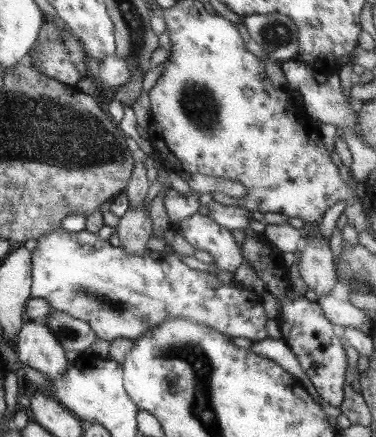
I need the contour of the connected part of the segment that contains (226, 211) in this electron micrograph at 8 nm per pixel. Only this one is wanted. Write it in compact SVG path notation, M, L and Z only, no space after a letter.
M198 193L201 206L207 208L207 215L218 226L222 226L226 230L246 230L248 232L249 217L248 210L244 210L238 206L226 206L215 202L210 194Z

